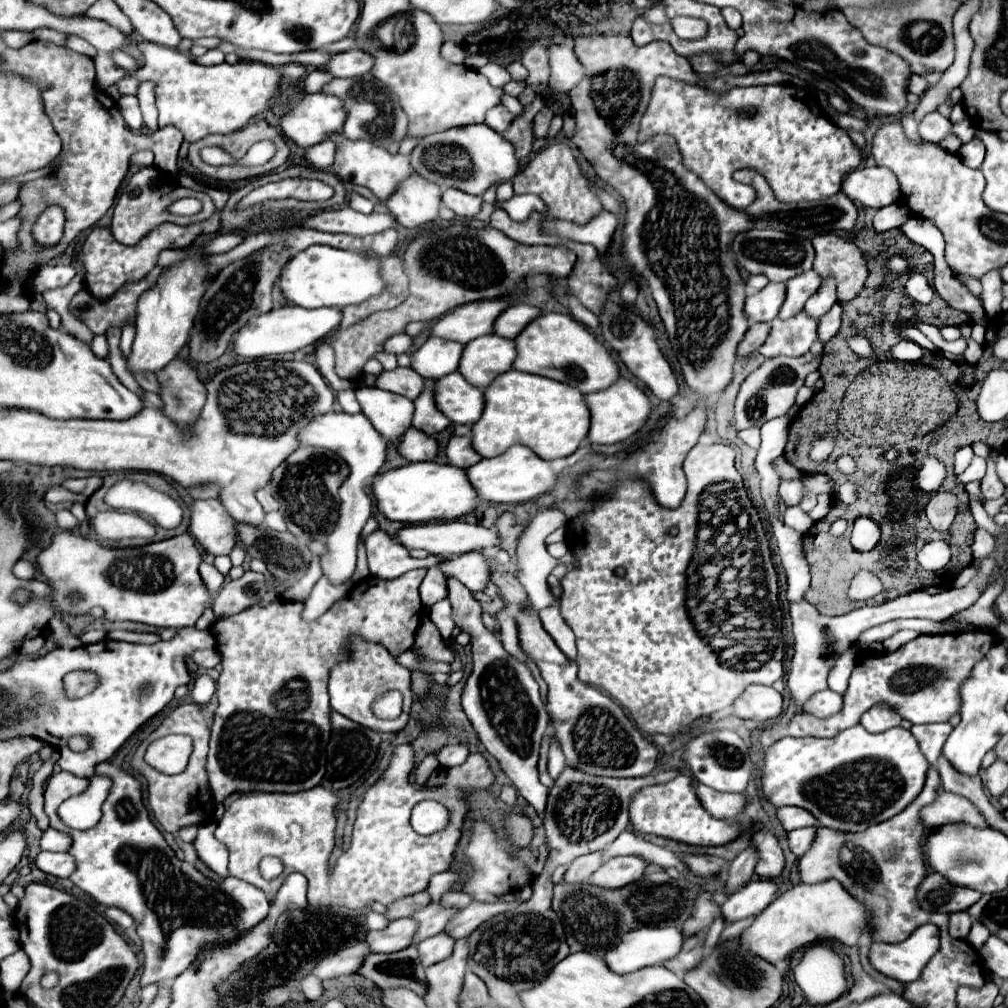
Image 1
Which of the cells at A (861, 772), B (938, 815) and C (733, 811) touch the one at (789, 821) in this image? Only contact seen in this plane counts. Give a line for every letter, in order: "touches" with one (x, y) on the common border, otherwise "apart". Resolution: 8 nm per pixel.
A: touches (802, 809)
B: apart
C: apart

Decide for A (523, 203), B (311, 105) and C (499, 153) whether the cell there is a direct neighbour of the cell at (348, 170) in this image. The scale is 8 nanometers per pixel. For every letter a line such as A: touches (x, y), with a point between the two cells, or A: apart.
A: apart
B: touches (331, 131)
C: touches (410, 164)

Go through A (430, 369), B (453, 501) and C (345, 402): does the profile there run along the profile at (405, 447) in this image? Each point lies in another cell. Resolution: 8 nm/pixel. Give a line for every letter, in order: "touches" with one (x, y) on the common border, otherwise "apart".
A: apart
B: touches (422, 460)
C: apart

